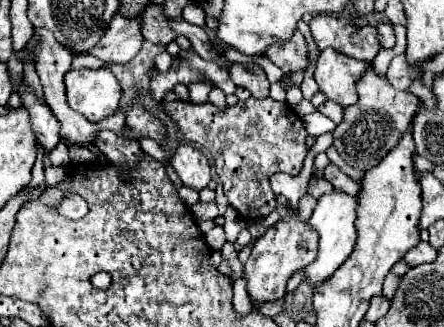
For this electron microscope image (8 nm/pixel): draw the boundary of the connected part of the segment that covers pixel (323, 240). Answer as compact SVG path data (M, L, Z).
M334 190L332 194L324 194L318 200L314 214L308 220L308 224L318 232L318 256L312 264L302 268L304 280L310 286L318 286L324 280L328 280L340 268L340 264L350 256L350 252L354 250L354 242L356 242L356 228L354 228L356 204L358 204L356 198L352 198L344 192L338 192L338 190Z

